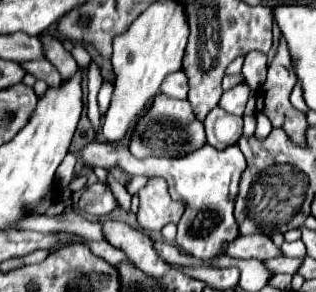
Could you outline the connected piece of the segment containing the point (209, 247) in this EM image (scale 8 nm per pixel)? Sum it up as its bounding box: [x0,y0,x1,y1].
[77,140,247,258]

